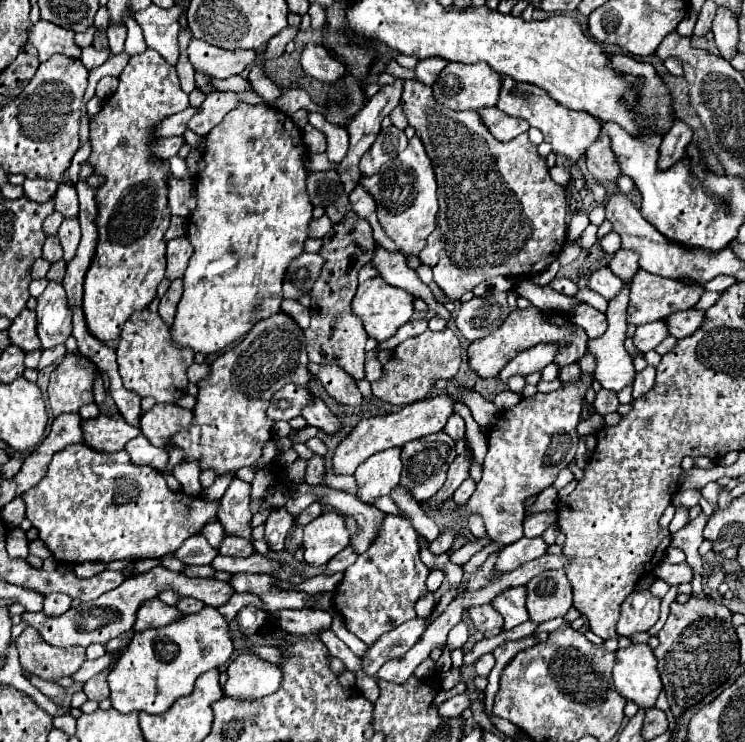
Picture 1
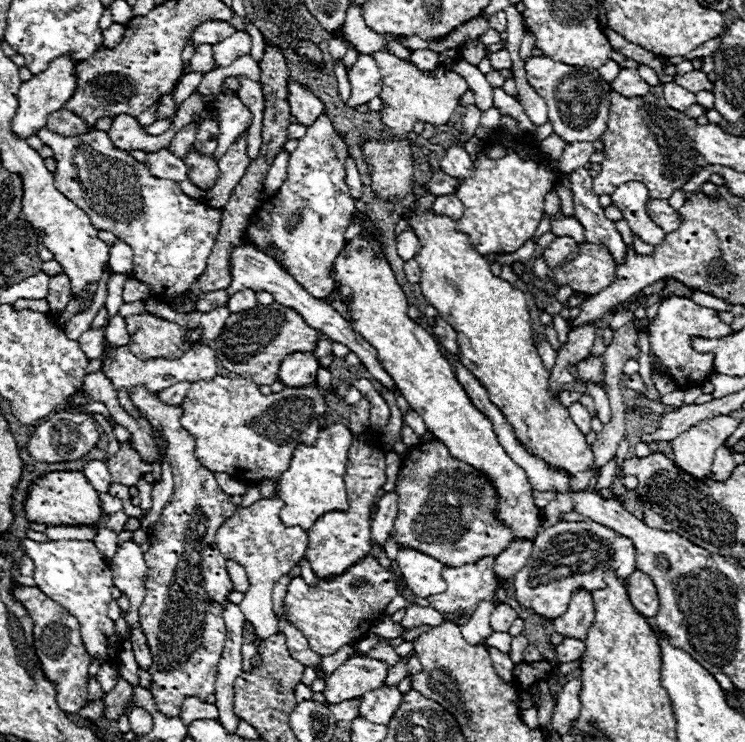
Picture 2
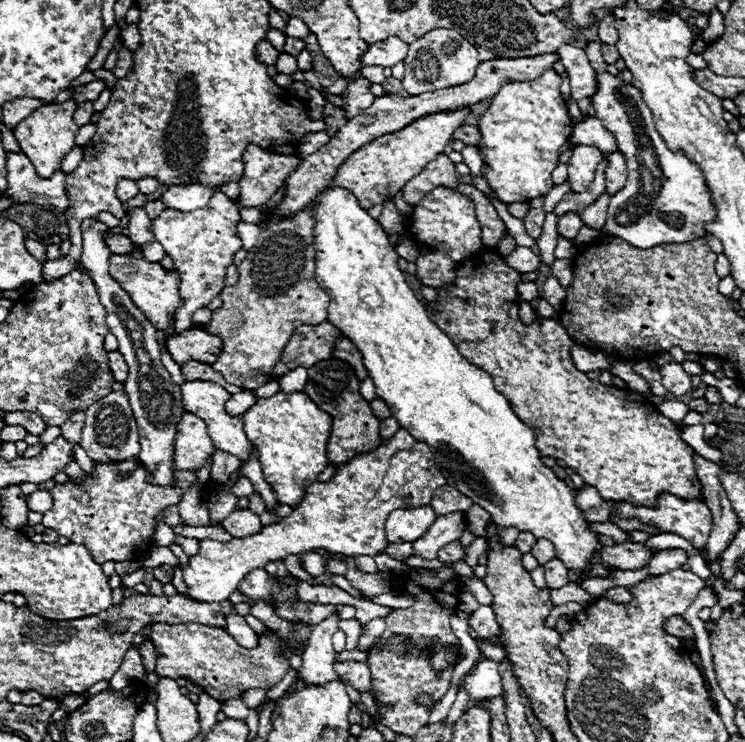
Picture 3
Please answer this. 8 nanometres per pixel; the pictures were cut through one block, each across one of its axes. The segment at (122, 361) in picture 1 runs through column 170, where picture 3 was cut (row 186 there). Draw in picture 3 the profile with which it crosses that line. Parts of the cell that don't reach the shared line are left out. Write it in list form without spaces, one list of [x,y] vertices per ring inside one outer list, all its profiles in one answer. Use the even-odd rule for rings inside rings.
[[[472,106],[458,108],[452,112],[434,112],[426,114],[422,118],[416,118],[412,124],[404,126],[398,132],[384,134],[374,138],[372,142],[364,144],[358,152],[350,154],[350,158],[338,168],[334,176],[334,186],[350,188],[352,194],[362,202],[362,206],[372,208],[376,204],[384,204],[390,200],[398,190],[404,188],[404,184],[420,174],[420,170],[432,162],[438,154],[444,152],[446,144],[454,140],[456,128],[464,126],[464,120],[472,114]]]

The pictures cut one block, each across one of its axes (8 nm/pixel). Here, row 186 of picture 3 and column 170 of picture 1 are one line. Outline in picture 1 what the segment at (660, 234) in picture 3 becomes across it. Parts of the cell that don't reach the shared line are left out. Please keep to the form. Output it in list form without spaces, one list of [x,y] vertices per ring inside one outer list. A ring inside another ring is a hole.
[[[202,608],[196,614],[184,614],[180,620],[162,626],[162,628],[150,628],[146,632],[136,632],[130,646],[122,652],[116,668],[108,674],[108,686],[110,686],[110,700],[112,706],[126,714],[126,712],[148,712],[148,714],[164,714],[180,696],[186,696],[192,692],[194,682],[198,676],[212,668],[220,668],[228,658],[232,656],[234,646],[230,638],[230,626],[226,618],[216,608]]]

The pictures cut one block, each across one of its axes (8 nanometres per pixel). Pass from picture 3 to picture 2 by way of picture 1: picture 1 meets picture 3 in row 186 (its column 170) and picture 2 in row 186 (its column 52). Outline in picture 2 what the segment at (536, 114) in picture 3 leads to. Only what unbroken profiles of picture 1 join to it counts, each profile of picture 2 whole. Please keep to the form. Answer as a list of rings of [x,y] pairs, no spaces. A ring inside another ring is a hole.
[[[496,128],[494,134],[484,140],[484,146],[474,162],[462,146],[450,146],[440,160],[440,170],[454,178],[464,178],[456,188],[458,198],[464,202],[464,214],[458,220],[458,230],[468,234],[470,242],[480,254],[510,254],[522,248],[542,220],[544,196],[560,182],[560,172],[554,172],[542,154],[538,158],[524,160],[518,154],[520,144],[536,148],[528,132],[516,138]],[[494,144],[502,144],[506,148],[504,158],[488,158],[488,148]]]

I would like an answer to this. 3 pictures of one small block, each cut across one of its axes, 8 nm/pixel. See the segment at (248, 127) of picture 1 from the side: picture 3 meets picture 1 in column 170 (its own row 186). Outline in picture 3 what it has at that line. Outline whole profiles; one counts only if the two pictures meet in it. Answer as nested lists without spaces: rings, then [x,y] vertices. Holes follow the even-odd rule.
[[[328,186],[326,190],[322,190],[314,202],[310,202],[312,212],[314,212],[314,248],[316,248],[316,280],[320,282],[322,290],[326,290],[326,294],[330,296],[330,306],[328,306],[328,322],[332,326],[338,326],[342,330],[342,334],[352,340],[358,350],[362,350],[362,356],[364,356],[364,362],[366,362],[366,368],[368,368],[368,374],[370,378],[374,380],[374,386],[376,386],[376,394],[388,404],[392,416],[398,420],[400,428],[406,428],[418,442],[426,442],[434,454],[434,462],[438,464],[438,468],[442,470],[448,486],[460,490],[462,494],[466,494],[468,498],[474,500],[474,504],[482,506],[486,512],[490,512],[492,520],[506,528],[506,526],[514,526],[522,532],[532,532],[536,538],[546,538],[550,540],[556,550],[558,550],[558,558],[562,558],[562,562],[566,562],[566,568],[572,568],[576,574],[580,574],[584,568],[586,568],[586,560],[590,558],[590,554],[594,550],[600,550],[602,546],[596,542],[596,534],[588,530],[588,522],[582,518],[582,512],[574,506],[574,490],[568,488],[560,478],[554,476],[554,472],[550,468],[546,468],[542,462],[540,462],[540,452],[538,448],[534,446],[534,432],[512,412],[508,400],[496,392],[494,388],[494,382],[490,378],[488,372],[480,370],[478,366],[470,364],[464,356],[458,354],[456,350],[456,344],[448,338],[448,334],[444,334],[428,316],[424,304],[412,294],[412,290],[408,288],[406,280],[404,280],[404,274],[402,270],[398,268],[398,254],[394,252],[390,240],[388,240],[388,234],[382,230],[382,226],[378,224],[378,220],[374,220],[360,204],[358,200],[354,198],[354,194],[346,188],[340,188],[340,186]]]

